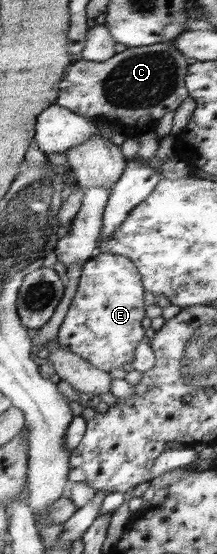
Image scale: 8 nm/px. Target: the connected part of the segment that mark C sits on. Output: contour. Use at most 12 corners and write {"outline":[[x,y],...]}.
{"outline":[[174,45],[68,68],[56,105],[109,124],[189,97]]}

